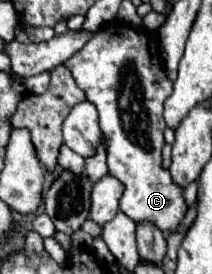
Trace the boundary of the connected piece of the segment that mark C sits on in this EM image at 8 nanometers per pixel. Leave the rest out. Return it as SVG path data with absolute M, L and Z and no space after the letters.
M111 25L107 29L97 31L63 65L71 71L75 83L85 91L87 99L99 111L99 127L105 135L105 141L109 143L109 151L107 151L109 173L125 185L119 211L125 213L135 223L153 223L159 231L175 231L187 213L187 203L183 197L183 189L171 179L171 173L169 169L163 167L163 157L161 157L161 149L165 145L163 103L173 93L173 83L163 73L163 63L159 59L155 39L149 39L149 35L129 25Z

